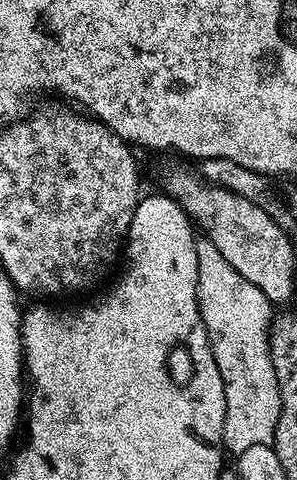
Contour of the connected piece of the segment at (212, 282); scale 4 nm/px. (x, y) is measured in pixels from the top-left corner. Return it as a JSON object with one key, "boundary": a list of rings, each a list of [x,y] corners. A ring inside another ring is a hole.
{"boundary":[[[207,239],[197,242],[196,259],[199,262],[197,276],[197,301],[200,303],[200,315],[207,329],[208,341],[212,354],[215,355],[216,366],[224,383],[224,429],[223,439],[226,450],[233,455],[247,451],[250,447],[268,445],[274,437],[274,429],[278,425],[281,410],[278,379],[275,378],[274,363],[270,357],[269,330],[272,326],[273,305],[259,287],[255,287],[231,267],[215,247]]]}

